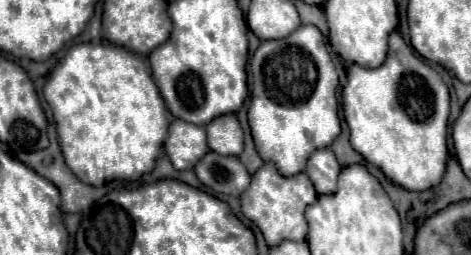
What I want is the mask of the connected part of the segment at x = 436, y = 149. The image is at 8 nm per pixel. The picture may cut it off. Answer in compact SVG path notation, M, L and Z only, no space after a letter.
M393 32L393 34L389 36L389 54L387 54L387 60L385 60L379 68L363 68L363 66L359 66L359 64L351 64L351 66L347 68L347 78L349 78L349 82L347 82L347 86L343 88L343 114L345 114L345 122L347 122L349 130L351 130L351 146L353 146L365 160L369 160L369 162L373 162L375 166L379 166L379 168L383 170L383 174L385 174L391 182L403 186L405 190L421 192L421 190L427 190L427 188L439 184L439 182L441 182L441 176L443 176L443 172L445 172L445 164L447 164L449 88L447 88L447 84L443 82L443 78L441 78L431 66L427 66L427 64L417 56L417 52L415 52L409 44L405 44L405 40L403 40L401 36L397 36L399 32Z

